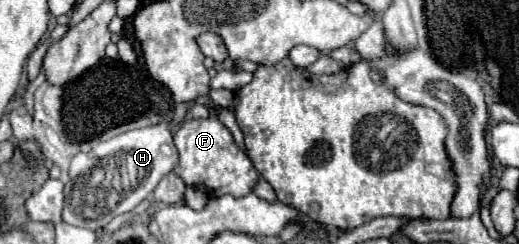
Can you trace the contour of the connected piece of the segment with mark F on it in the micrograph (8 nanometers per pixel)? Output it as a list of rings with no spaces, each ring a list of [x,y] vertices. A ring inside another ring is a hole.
[[[216,118],[204,120],[186,120],[174,134],[174,144],[180,152],[180,164],[174,172],[192,188],[200,188],[210,196],[230,194],[234,198],[242,198],[250,194],[258,182],[258,172],[248,160],[246,152],[240,150],[224,124]]]

